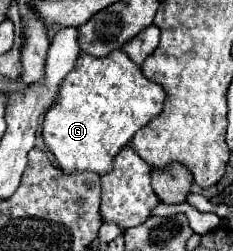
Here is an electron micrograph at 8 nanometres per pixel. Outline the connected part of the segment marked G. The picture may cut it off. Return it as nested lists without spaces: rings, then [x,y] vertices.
[[[116,49],[106,57],[82,53],[44,117],[44,143],[64,173],[110,173],[118,151],[132,141],[138,129],[162,113],[164,99],[164,87],[146,79],[124,51]]]

